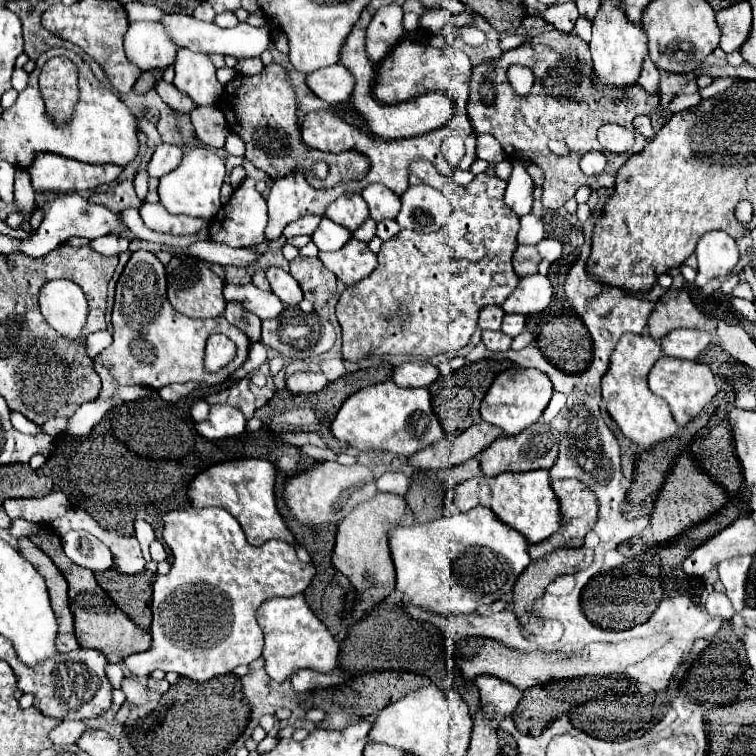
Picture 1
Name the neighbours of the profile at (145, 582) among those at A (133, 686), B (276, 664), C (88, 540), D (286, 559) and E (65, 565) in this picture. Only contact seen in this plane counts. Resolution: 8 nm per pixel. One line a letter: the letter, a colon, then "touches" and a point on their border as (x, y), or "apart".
A: apart
B: apart
C: touches (103, 570)
D: touches (151, 603)
E: touches (117, 605)

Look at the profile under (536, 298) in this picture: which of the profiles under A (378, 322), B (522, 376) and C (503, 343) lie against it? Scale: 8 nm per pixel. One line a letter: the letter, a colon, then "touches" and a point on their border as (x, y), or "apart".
A: touches (510, 292)
B: apart
C: apart

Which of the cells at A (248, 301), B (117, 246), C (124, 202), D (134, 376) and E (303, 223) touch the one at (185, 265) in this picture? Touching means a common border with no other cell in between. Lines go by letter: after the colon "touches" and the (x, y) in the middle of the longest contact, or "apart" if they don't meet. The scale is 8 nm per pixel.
A: touches (223, 295)
B: apart
C: apart
D: touches (178, 310)
E: apart

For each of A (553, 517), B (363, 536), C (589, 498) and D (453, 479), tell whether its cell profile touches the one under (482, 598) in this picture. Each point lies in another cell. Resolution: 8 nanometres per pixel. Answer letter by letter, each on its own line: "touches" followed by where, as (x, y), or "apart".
A: touches (498, 519)
B: touches (389, 550)
C: touches (527, 552)
D: touches (429, 521)

